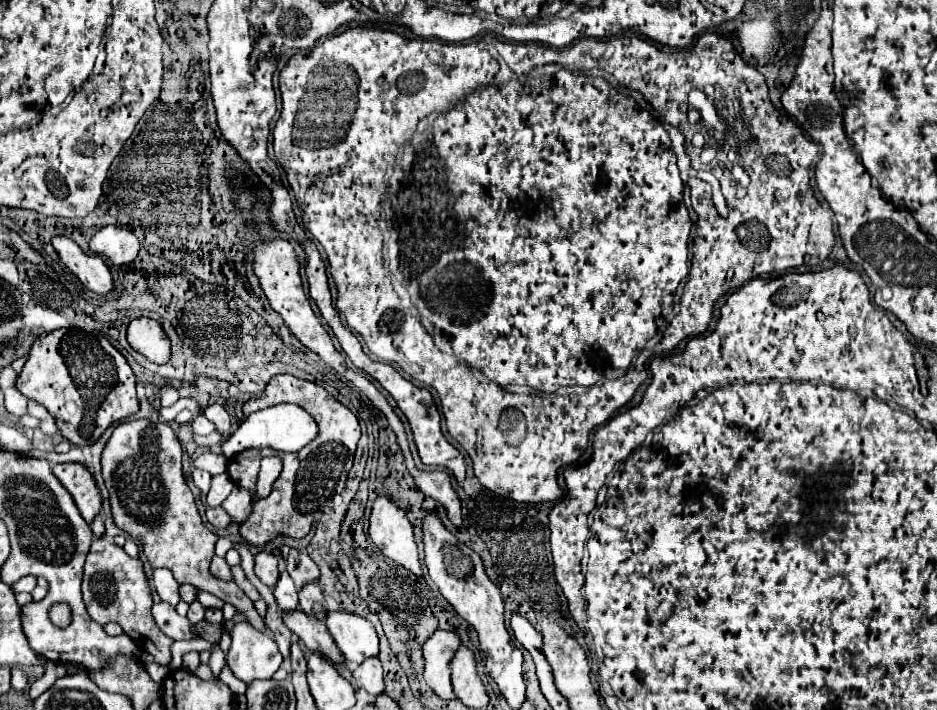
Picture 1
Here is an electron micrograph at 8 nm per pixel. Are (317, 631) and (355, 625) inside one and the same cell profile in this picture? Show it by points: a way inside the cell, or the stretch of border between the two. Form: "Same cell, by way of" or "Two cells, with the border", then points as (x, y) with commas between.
Two cells, with the border (324, 619), (329, 634), (331, 634), (333, 640), (335, 640), (335, 644), (337, 644), (339, 650), (342, 652), (342, 655), (344, 656), (345, 663)

